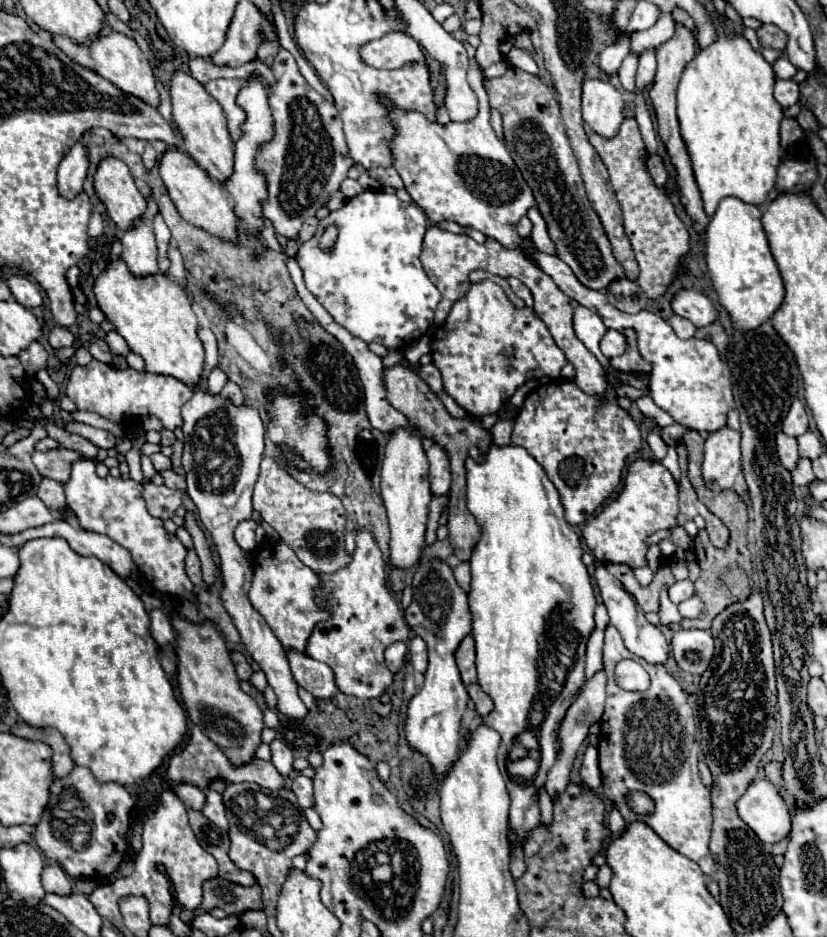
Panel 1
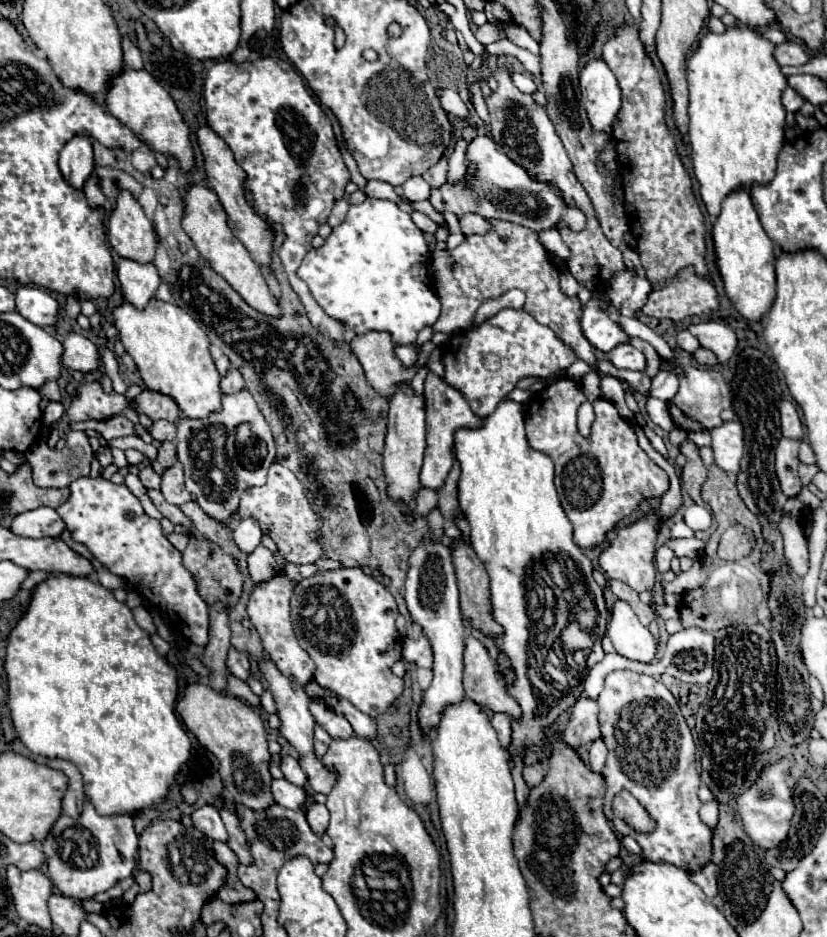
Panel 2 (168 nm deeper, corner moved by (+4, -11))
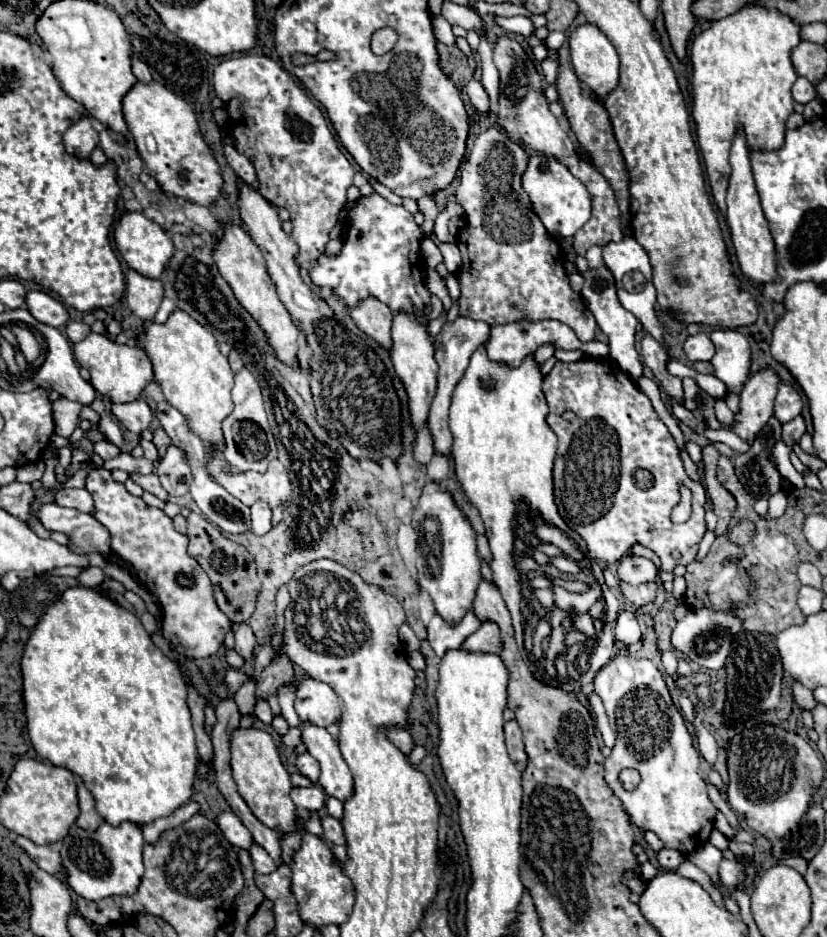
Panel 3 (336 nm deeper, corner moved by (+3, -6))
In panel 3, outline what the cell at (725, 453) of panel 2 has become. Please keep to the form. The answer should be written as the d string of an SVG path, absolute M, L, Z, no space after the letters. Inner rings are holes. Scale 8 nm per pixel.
M770 367L756 371L748 379L740 399L740 413L736 415L736 423L732 427L734 433L738 433L748 441L756 437L756 433L774 415L774 399L778 383L780 377Z

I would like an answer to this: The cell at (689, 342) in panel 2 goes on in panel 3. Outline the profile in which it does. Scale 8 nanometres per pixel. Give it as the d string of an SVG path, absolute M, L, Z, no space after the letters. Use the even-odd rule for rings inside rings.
M698 333L694 337L688 337L684 343L684 351L690 361L710 361L716 353L712 339L706 333Z

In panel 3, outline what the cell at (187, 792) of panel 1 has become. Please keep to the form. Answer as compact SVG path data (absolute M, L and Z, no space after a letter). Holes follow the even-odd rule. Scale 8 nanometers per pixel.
M222 813L222 815L218 817L218 825L220 825L220 829L224 831L224 837L226 837L232 845L236 845L236 847L240 847L240 849L250 849L250 847L252 847L252 843L254 843L252 833L244 827L244 823L242 823L234 813Z

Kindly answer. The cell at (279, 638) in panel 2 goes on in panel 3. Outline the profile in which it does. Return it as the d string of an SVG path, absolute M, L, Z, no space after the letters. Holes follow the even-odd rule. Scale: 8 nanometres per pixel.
M306 677L296 691L296 713L302 721L316 727L328 727L330 723L340 721L340 703L326 683Z

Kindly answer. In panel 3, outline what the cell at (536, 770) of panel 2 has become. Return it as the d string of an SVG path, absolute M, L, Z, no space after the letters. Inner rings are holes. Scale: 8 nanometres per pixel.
M516 719L508 721L504 725L504 733L506 733L506 747L508 747L508 753L510 753L510 759L514 761L518 771L524 771L528 757L526 757L524 743L522 743L522 731L520 731Z

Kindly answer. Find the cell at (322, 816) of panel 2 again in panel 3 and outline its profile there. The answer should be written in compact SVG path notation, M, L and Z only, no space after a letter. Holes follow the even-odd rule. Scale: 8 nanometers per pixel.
M322 817L322 825L324 825L324 837L334 843L334 845L346 845L344 841L344 827L340 825L338 819L334 817Z

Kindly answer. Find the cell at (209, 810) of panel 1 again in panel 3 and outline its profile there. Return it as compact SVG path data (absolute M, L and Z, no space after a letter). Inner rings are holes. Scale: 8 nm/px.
M252 845L252 849L250 849L250 855L252 855L252 859L254 859L254 869L256 869L256 873L258 875L266 875L266 873L272 873L272 871L276 871L276 863L272 861L272 857L264 851L264 849L260 849L260 845Z

